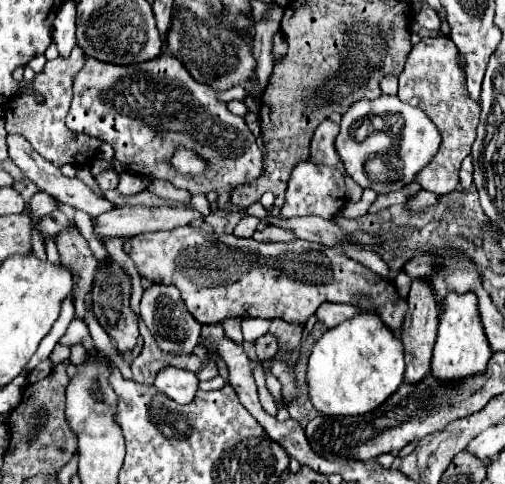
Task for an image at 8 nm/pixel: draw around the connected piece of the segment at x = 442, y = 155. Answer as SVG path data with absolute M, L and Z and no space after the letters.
M423 37L409 53L403 73L399 75L399 99L407 105L415 105L427 113L427 117L439 127L441 131L441 147L437 157L433 157L431 165L419 173L415 181L425 191L447 195L459 185L459 167L461 161L471 153L471 145L475 141L475 127L479 123L481 105L479 101L469 97L465 75L459 67L457 59L459 51L449 37Z

